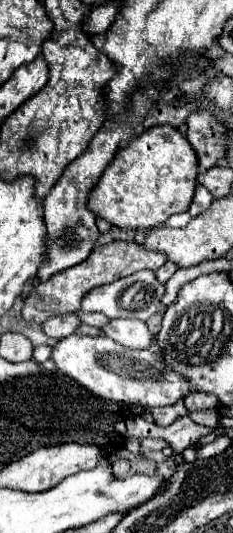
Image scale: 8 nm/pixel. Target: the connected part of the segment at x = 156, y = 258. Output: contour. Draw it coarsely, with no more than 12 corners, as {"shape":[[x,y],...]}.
{"shape":[[124,240],[92,250],[82,264],[38,282],[24,300],[26,322],[76,312],[88,290],[166,254]]}

